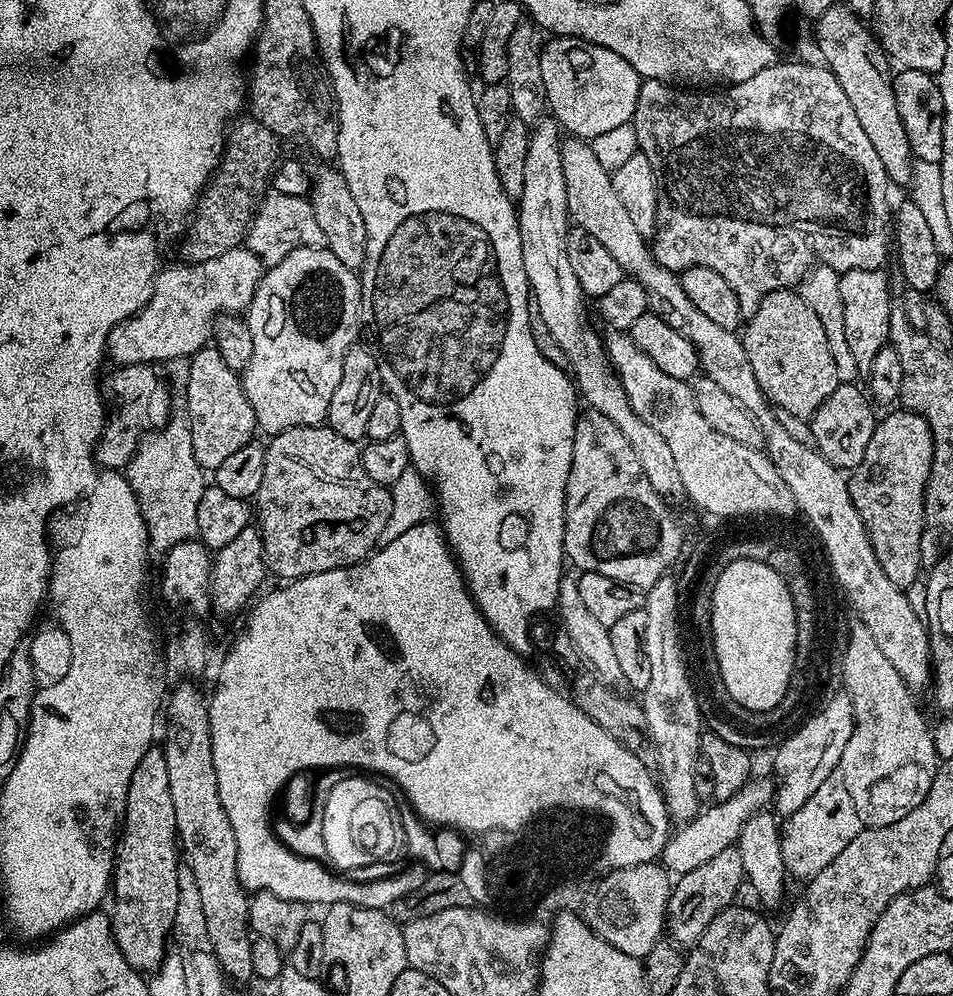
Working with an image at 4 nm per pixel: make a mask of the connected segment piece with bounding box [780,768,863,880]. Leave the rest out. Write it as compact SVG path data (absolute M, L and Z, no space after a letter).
M835 768L814 790L814 794L785 819L781 827L781 850L787 873L801 880L812 879L842 852L851 839L857 837L862 828L846 780L840 768Z

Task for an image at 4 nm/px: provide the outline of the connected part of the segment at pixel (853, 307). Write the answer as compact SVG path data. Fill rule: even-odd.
M850 270L840 273L842 286L842 310L846 321L846 342L850 346L850 354L854 357L857 373L867 374L874 363L878 350L889 343L890 310L894 307L894 292L888 285L887 271Z

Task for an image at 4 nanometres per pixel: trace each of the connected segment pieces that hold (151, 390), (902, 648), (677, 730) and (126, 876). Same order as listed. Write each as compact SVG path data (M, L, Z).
M126 364L111 370L113 372L105 371L99 381L106 409L106 427L103 438L96 443L94 460L101 469L124 470L140 440L153 429L163 429L171 413L174 396L172 392L168 393L169 381L163 380L153 365Z
M564 138L561 139L560 149L569 221L575 227L586 230L586 234L598 238L598 242L602 242L602 246L610 250L614 262L622 266L625 277L640 283L642 290L646 290L648 311L662 318L666 326L674 326L674 330L678 330L682 338L690 338L690 342L694 342L703 375L726 390L726 394L730 394L730 398L734 398L734 402L738 402L738 406L742 406L742 410L746 410L746 414L754 418L762 437L763 451L771 458L778 474L786 478L786 486L794 490L822 492L822 508L826 508L826 516L834 518L834 556L838 554L838 578L862 580L862 586L846 586L842 593L860 592L860 598L846 601L847 607L854 613L855 619L864 624L866 630L870 630L870 635L878 641L882 654L886 654L888 661L894 662L894 670L902 674L902 682L906 682L908 689L914 694L920 694L923 688L925 691L932 679L928 629L925 621L914 614L907 591L894 586L894 582L886 578L882 566L878 566L878 558L874 552L870 552L871 544L866 544L868 536L862 536L859 516L854 516L854 508L850 508L852 499L846 498L850 496L848 476L825 457L818 458L815 447L797 442L780 425L773 405L764 397L762 386L758 386L758 378L754 378L754 366L750 366L750 358L746 358L743 339L736 332L726 330L706 318L706 314L702 314L702 310L698 310L698 306L690 302L686 290L682 290L679 275L663 268L656 261L645 233L634 226L626 206L622 206L622 198L618 198L618 190L614 190L612 185L612 173L602 166L602 162L598 162L591 143L579 138Z
M669 574L654 582L644 597L644 645L646 658L650 658L650 686L646 686L642 693L642 703L646 714L646 736L649 741L652 739L656 764L660 767L658 783L664 794L668 819L681 826L702 811L702 802L694 790L694 766L701 755L702 714L700 718L696 688L688 677L688 664L684 661L684 648L680 645L679 594L677 577Z
M153 746L142 754L142 762L134 766L126 794L122 827L118 833L116 858L112 870L110 900L113 900L110 919L118 950L126 962L141 974L152 974L165 960L170 948L174 926L174 910L178 910L178 874L182 869L182 853L178 847L174 798L170 798L170 773L163 747Z

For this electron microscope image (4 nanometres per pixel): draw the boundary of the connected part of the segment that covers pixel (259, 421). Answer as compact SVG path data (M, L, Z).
M325 246L318 248L295 248L282 262L271 265L265 271L264 277L258 282L254 290L254 298L250 302L246 313L250 338L254 338L254 354L250 354L250 362L245 366L242 373L246 398L250 398L250 406L254 406L254 418L256 427L261 433L275 434L285 432L288 428L298 426L323 425L328 419L330 410L330 398L334 398L334 389L338 387L338 382L342 379L342 358L346 358L346 350L350 350L353 344L357 343L362 332L360 323L360 277L348 266L344 266L340 259Z

